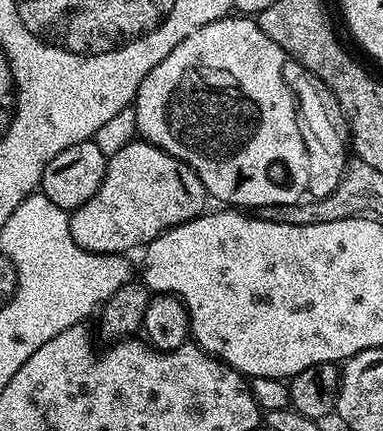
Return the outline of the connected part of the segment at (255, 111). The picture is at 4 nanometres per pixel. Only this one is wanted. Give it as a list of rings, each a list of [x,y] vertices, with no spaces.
[[[248,16],[219,18],[190,32],[138,88],[134,109],[139,137],[185,162],[217,203],[232,208],[297,205],[308,189],[310,164],[304,166],[308,149],[296,99],[282,76],[285,61],[284,50]]]

